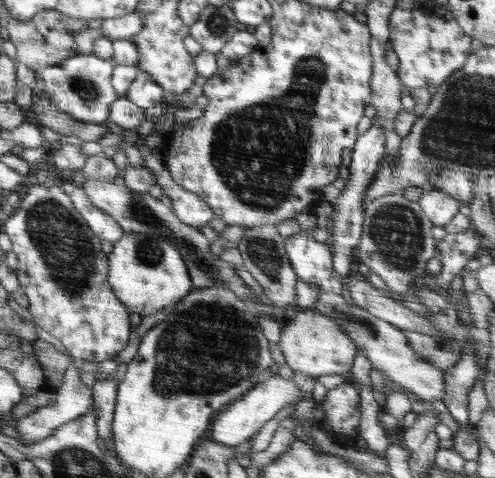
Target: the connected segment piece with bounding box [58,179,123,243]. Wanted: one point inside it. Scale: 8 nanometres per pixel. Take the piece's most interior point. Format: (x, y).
(102, 225)

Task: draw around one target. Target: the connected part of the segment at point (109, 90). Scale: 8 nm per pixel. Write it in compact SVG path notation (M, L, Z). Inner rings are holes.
M94 53L70 56L58 64L35 70L36 87L46 92L46 98L58 110L72 118L80 122L105 124L110 115L110 106L120 97L111 83L114 67L112 60L100 58Z

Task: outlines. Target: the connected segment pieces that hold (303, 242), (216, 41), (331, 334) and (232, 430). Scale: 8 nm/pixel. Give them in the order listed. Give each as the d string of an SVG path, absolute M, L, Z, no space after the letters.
M300 230L285 239L285 252L298 279L316 284L327 285L334 274L333 260L329 244L317 242L310 231Z
M231 3L206 5L200 18L189 28L189 34L202 45L202 50L217 53L238 32L238 19Z
M303 310L291 316L280 334L278 345L279 352L283 352L285 362L293 372L304 373L314 378L320 375L343 374L352 370L357 355L356 343L346 335L346 331L340 325L335 324L332 318L312 310Z
M266 375L254 388L228 406L227 409L220 411L212 420L208 438L228 447L236 447L245 440L256 435L265 422L268 422L282 408L290 404L298 404L304 400L304 393L298 389L298 385L292 378L282 378L280 375Z

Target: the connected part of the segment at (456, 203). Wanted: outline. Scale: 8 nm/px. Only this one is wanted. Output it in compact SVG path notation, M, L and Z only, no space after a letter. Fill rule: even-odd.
M429 189L424 190L418 205L433 225L444 227L447 222L459 214L463 203L442 190Z

